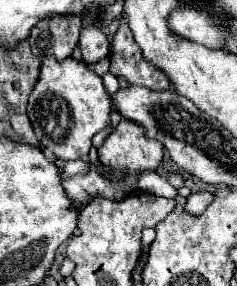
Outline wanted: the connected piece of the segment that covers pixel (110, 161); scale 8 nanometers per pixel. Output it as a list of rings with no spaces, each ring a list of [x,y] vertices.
[[[122,119],[98,149],[100,161],[114,167],[116,175],[130,175],[144,169],[156,169],[162,163],[164,147],[158,141],[146,139],[138,123]]]

